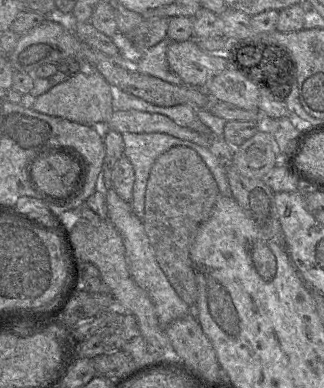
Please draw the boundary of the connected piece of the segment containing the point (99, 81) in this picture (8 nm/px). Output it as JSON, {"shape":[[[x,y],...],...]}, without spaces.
{"shape":[[[84,66],[84,70],[57,85],[45,94],[29,101],[35,111],[72,122],[104,127],[115,111],[115,90],[101,74]]]}

